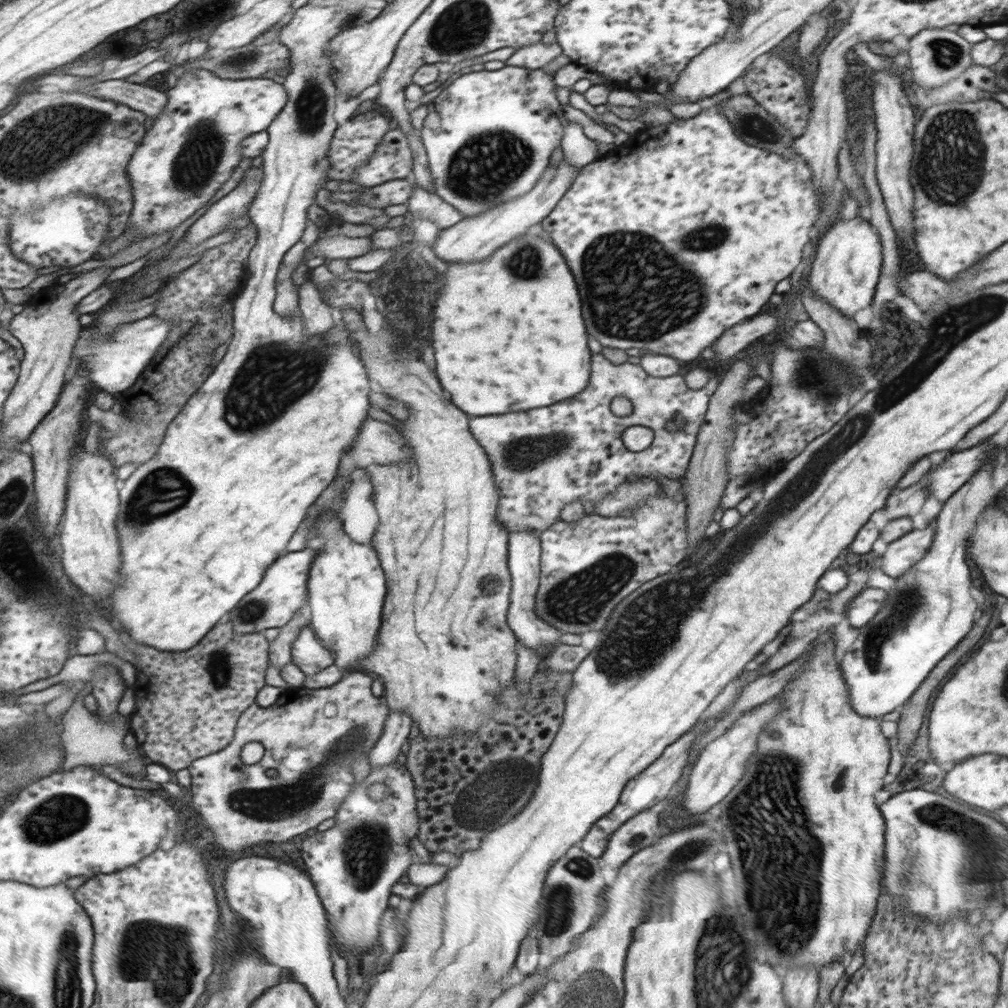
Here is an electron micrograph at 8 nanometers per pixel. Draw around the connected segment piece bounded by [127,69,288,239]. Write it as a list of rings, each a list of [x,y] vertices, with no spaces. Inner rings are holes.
[[[202,69],[186,71],[173,88],[165,91],[168,97],[166,106],[154,119],[145,141],[134,153],[134,166],[130,166],[130,170],[134,170],[134,193],[138,194],[138,202],[135,202],[134,218],[129,218],[127,230],[138,234],[140,239],[167,232],[170,236],[195,211],[206,208],[240,164],[245,139],[265,131],[288,100],[283,84],[273,79],[226,80]]]

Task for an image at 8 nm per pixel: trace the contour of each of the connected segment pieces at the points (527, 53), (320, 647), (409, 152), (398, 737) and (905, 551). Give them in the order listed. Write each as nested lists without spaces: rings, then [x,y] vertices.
[[[540,41],[521,46],[505,61],[505,64],[532,70],[541,69],[562,54],[563,50],[558,43],[548,43],[547,45]]]
[[[302,627],[298,636],[291,644],[291,662],[294,663],[305,674],[316,674],[327,666],[335,664],[335,655],[328,650],[318,637],[314,635],[311,627]]]
[[[400,128],[389,130],[374,154],[349,176],[350,182],[375,187],[389,180],[411,177],[413,150],[406,134]]]
[[[390,710],[383,732],[376,741],[376,744],[369,750],[369,764],[376,768],[377,766],[386,766],[397,762],[396,758],[402,752],[404,742],[408,740],[410,728],[413,720],[409,714],[399,710]]]
[[[935,522],[924,529],[912,529],[891,542],[882,557],[882,572],[892,578],[902,576],[928,552],[935,535]]]

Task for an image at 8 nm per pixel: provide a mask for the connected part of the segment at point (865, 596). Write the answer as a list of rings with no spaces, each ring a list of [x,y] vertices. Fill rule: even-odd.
[[[868,587],[863,590],[848,606],[847,619],[852,627],[861,628],[872,620],[878,613],[882,613],[888,592],[880,588]]]

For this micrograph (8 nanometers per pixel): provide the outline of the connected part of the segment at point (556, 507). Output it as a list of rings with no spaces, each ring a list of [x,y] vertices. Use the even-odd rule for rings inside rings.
[[[594,354],[592,364],[592,378],[588,388],[574,396],[570,401],[558,402],[546,408],[516,412],[516,414],[494,414],[490,416],[472,418],[469,429],[473,437],[484,447],[490,465],[492,465],[493,479],[499,490],[497,508],[497,522],[507,527],[507,530],[531,530],[540,534],[543,530],[553,526],[561,520],[560,515],[564,506],[571,502],[582,501],[594,503],[602,500],[607,494],[612,494],[621,483],[628,481],[628,475],[638,478],[662,475],[678,479],[685,476],[689,468],[698,433],[705,421],[710,398],[719,385],[716,376],[710,375],[708,383],[701,390],[690,390],[684,381],[684,376],[672,378],[652,378],[641,366],[624,362],[614,366],[602,356]],[[625,396],[632,403],[632,413],[629,416],[616,416],[610,411],[612,399]],[[676,416],[683,418],[683,428],[668,431],[666,424]],[[630,426],[647,426],[652,429],[652,444],[642,452],[632,452],[623,443],[622,433]],[[598,464],[598,470],[592,474],[590,468]]]

